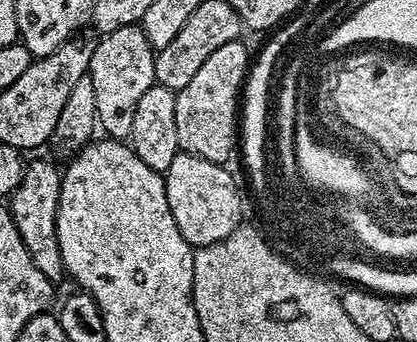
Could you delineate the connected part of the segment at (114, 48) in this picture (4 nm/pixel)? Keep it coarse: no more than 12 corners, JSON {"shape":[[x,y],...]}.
{"shape":[[141,26],[107,31],[90,51],[103,136],[129,140],[154,82]]}

